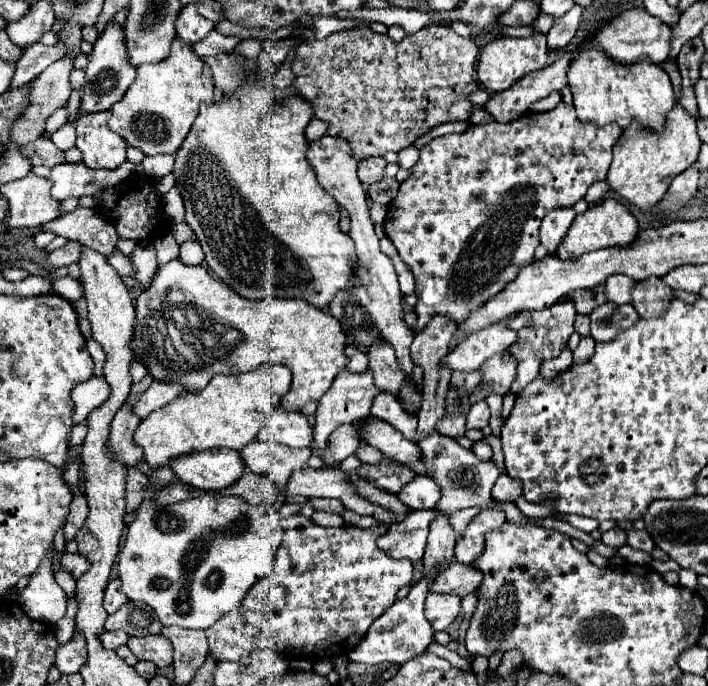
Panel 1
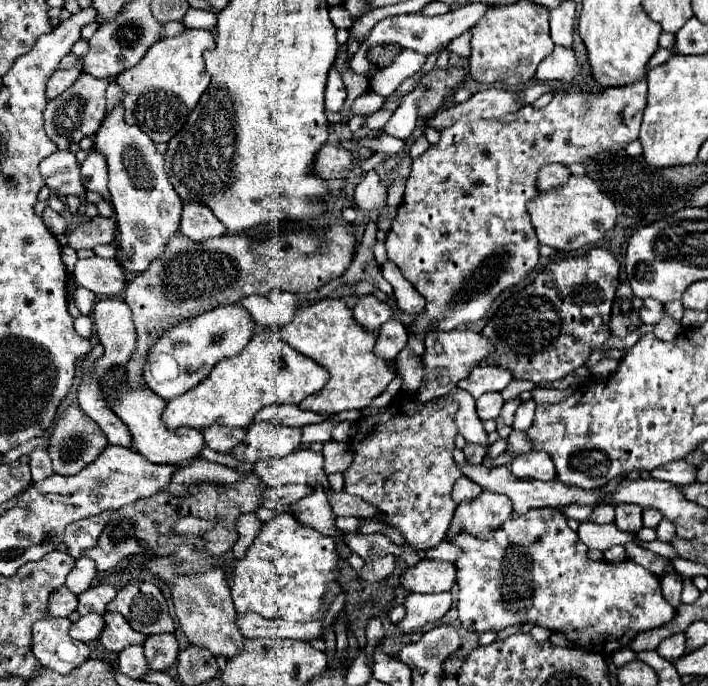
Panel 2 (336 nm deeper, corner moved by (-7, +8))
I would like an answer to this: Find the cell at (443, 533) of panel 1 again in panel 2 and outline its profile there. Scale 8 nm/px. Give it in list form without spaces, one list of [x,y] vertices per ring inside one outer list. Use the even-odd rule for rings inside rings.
[[[464,475],[454,483],[454,491],[452,491],[452,499],[456,503],[462,503],[462,501],[470,501],[474,497],[478,497],[482,493],[480,485],[478,483],[472,483],[472,479],[464,479]]]

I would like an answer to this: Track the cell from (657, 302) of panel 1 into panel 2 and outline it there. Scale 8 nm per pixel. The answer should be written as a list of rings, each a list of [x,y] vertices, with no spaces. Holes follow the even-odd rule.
[[[666,313],[664,319],[658,325],[654,325],[654,335],[660,341],[672,341],[678,335],[678,329],[680,329],[680,325]]]

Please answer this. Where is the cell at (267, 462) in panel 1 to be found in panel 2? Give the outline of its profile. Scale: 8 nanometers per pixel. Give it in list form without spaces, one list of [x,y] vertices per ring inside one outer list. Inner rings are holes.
[[[206,427],[202,431],[204,435],[204,443],[206,447],[220,451],[220,453],[228,453],[230,449],[234,449],[240,439],[244,439],[246,429],[234,429],[234,427]]]

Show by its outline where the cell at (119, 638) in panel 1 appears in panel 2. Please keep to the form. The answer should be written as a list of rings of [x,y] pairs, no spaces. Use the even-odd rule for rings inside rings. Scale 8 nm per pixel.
[[[88,613],[88,615],[80,617],[76,623],[72,623],[68,635],[70,635],[72,639],[78,639],[78,641],[88,643],[88,641],[96,641],[98,635],[102,633],[102,629],[104,629],[104,619],[102,619],[102,615],[98,615],[98,613]]]

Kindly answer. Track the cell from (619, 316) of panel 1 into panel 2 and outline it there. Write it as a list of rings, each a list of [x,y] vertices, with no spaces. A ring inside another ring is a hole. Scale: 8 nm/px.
[[[644,299],[644,305],[640,309],[640,317],[646,325],[656,325],[664,315],[664,305],[656,303],[656,299]]]

